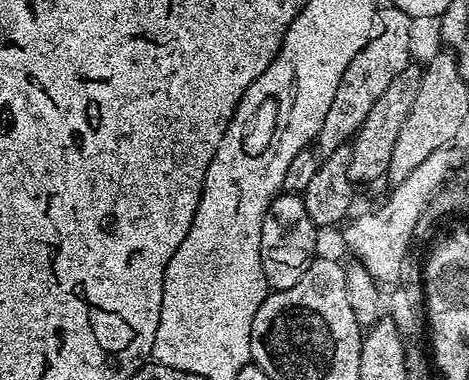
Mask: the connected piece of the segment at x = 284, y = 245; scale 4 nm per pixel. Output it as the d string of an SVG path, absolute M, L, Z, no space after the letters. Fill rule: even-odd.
M296 192L277 194L276 199L272 201L272 207L268 210L268 215L264 217L260 245L264 278L273 291L294 288L294 284L302 280L306 268L312 263L312 259L317 257L317 235L318 228L310 218L310 212L306 212L303 197Z

